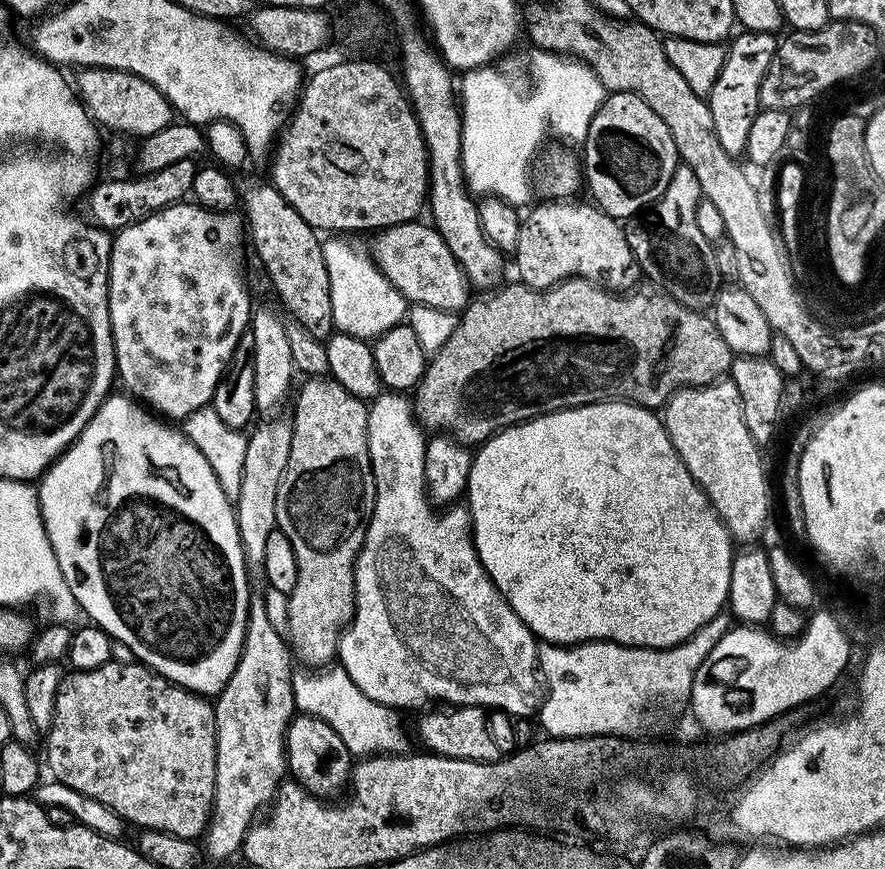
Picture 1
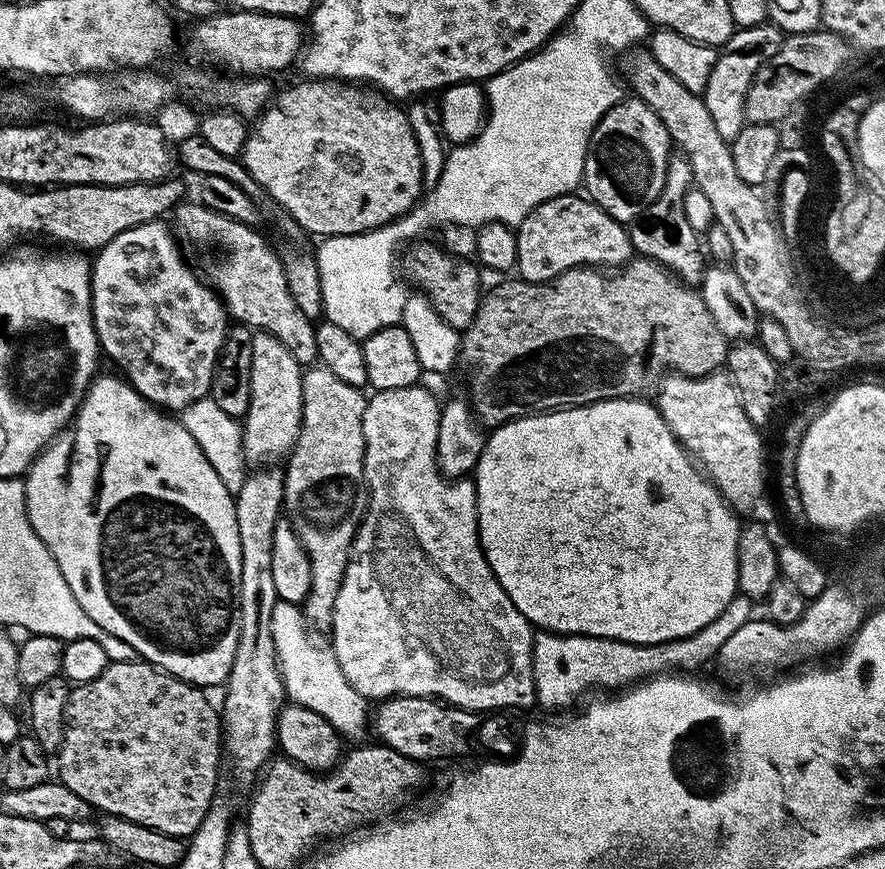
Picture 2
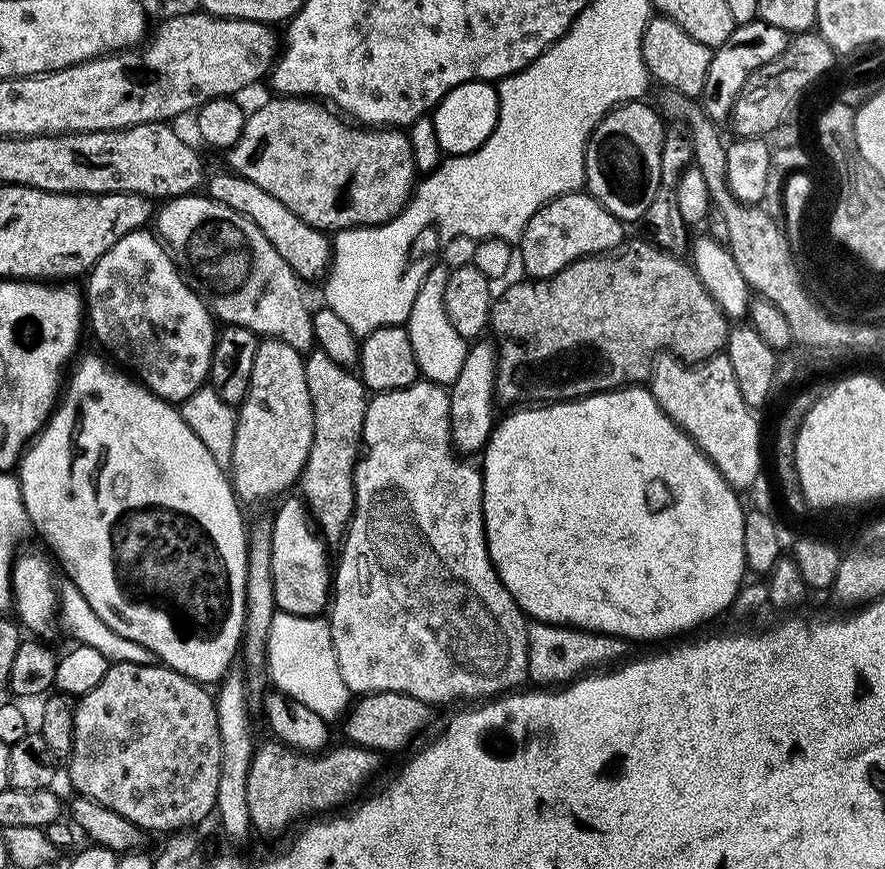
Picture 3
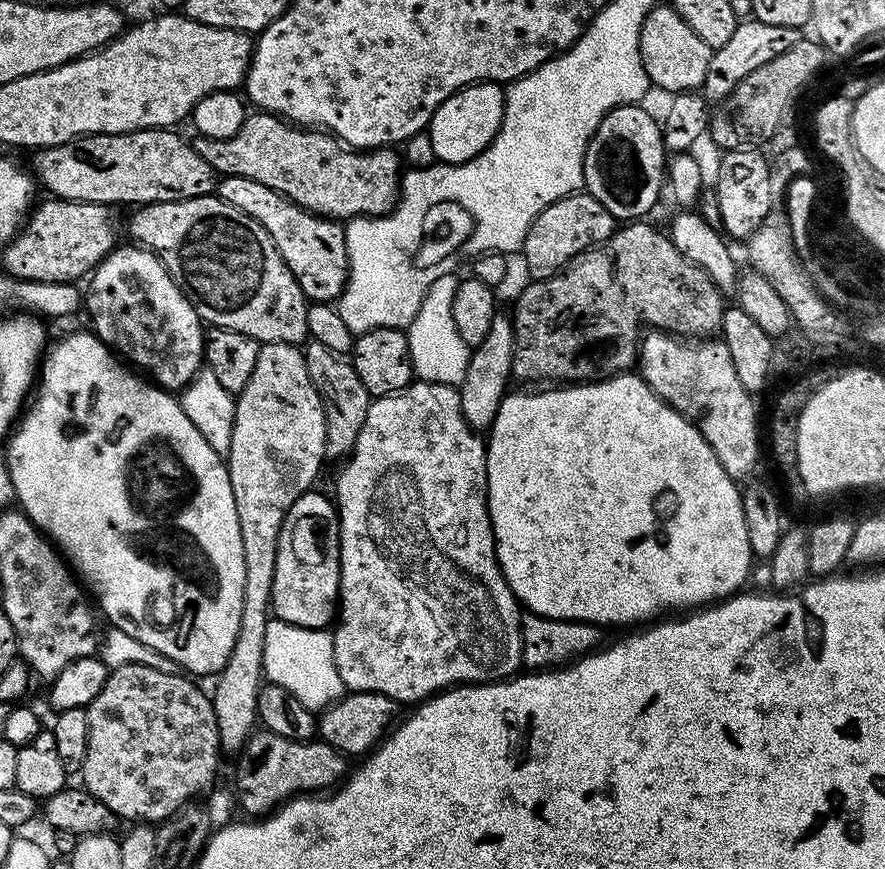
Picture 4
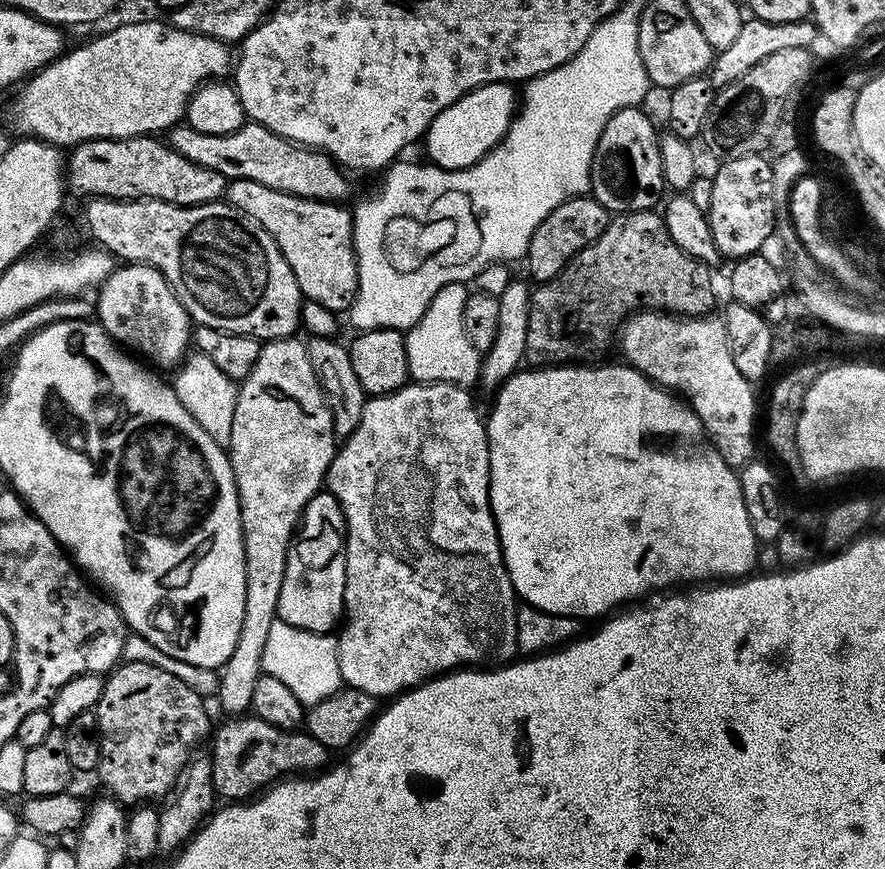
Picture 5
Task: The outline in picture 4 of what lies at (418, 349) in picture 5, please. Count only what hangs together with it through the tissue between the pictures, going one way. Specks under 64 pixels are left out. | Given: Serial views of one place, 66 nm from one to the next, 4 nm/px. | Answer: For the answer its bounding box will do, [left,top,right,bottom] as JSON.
[406,270,470,386]

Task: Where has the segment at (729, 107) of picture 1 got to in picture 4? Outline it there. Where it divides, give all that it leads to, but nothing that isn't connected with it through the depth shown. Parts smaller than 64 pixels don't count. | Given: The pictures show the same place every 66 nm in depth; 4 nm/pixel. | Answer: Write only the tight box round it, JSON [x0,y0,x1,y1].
[702,18,802,106]

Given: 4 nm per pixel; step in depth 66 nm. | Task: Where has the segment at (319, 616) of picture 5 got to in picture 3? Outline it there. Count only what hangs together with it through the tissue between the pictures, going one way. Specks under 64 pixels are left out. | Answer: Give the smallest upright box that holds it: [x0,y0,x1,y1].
[270,495,334,616]

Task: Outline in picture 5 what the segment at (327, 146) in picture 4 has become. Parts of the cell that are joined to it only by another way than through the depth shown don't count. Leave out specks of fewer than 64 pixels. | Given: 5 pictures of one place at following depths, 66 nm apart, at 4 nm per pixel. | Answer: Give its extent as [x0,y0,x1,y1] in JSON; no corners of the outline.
[166,122,348,202]

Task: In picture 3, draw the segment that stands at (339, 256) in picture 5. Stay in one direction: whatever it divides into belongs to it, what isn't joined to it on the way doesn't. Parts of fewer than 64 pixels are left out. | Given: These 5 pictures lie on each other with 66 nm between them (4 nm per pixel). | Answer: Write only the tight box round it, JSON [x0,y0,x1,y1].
[206,170,332,281]

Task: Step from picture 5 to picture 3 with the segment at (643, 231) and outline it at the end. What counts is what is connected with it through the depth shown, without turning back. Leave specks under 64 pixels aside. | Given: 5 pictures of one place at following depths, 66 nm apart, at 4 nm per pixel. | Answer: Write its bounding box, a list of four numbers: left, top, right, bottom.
[490,238,730,406]

